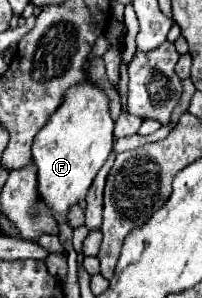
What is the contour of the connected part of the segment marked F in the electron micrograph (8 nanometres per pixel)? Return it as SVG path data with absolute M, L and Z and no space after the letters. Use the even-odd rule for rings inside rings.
M84 81L66 93L64 103L34 139L32 159L38 169L38 193L42 203L46 203L46 207L50 207L50 211L54 213L60 243L66 251L72 249L72 227L68 225L70 207L86 199L94 177L98 175L108 153L112 151L112 131L114 121L108 113L108 97L90 81Z

